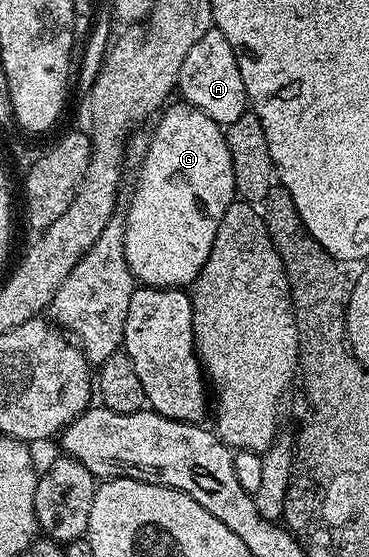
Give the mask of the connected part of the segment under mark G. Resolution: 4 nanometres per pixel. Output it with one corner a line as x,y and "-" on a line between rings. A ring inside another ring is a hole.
176,101
165,106
156,121
156,132
148,143
136,192
128,203
128,223
123,224
124,252
132,278
137,284
157,289
184,289
198,277
202,265
206,265
218,225
222,225
222,213
226,213
228,206
237,198
234,165
226,145
225,128
206,117
202,109

